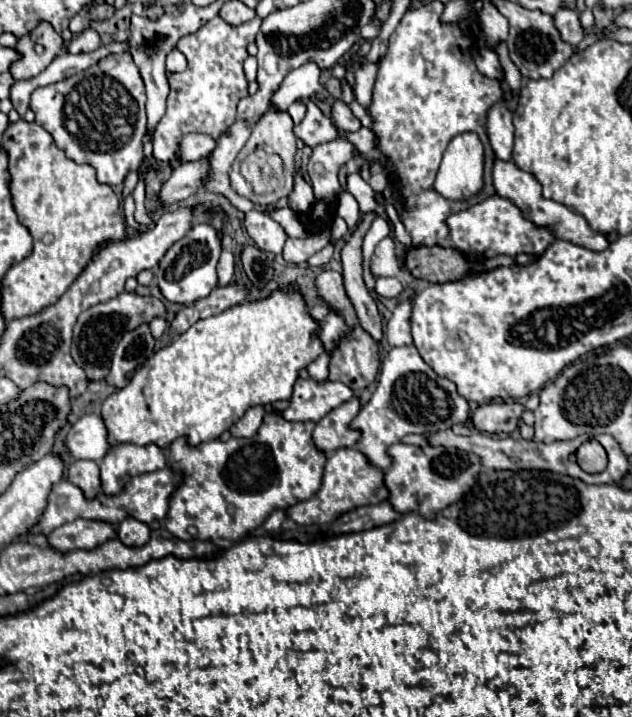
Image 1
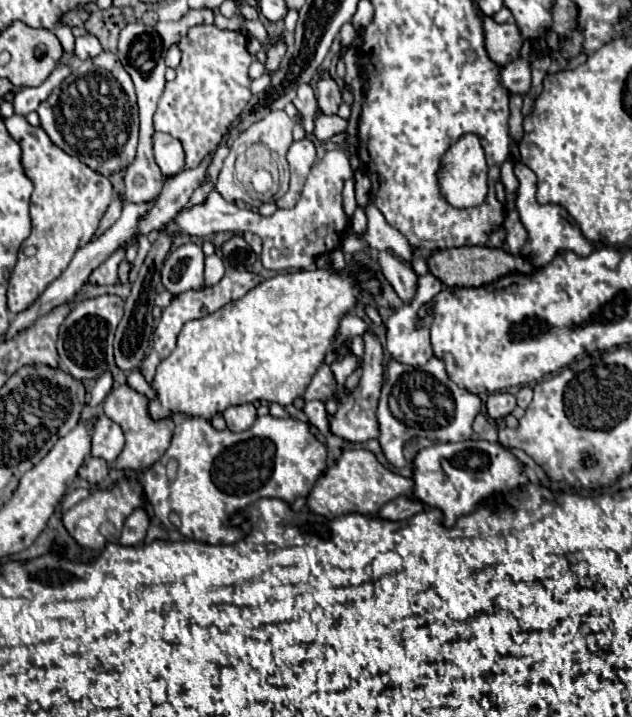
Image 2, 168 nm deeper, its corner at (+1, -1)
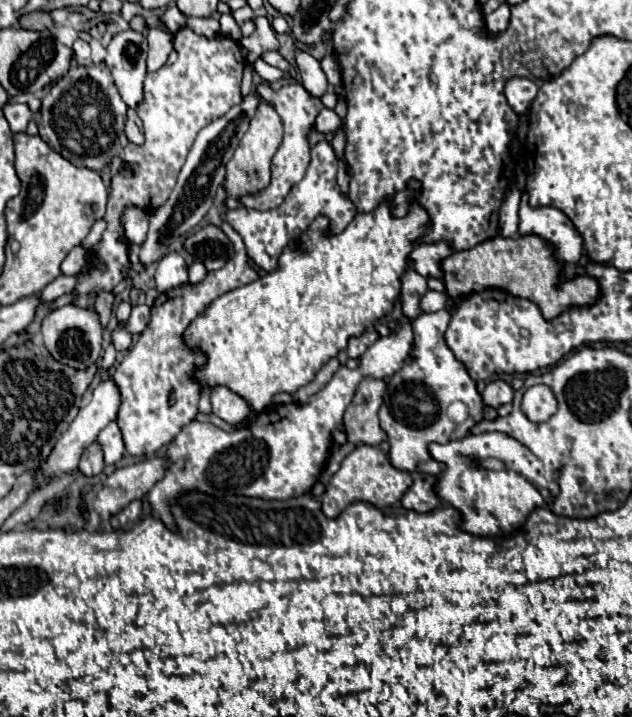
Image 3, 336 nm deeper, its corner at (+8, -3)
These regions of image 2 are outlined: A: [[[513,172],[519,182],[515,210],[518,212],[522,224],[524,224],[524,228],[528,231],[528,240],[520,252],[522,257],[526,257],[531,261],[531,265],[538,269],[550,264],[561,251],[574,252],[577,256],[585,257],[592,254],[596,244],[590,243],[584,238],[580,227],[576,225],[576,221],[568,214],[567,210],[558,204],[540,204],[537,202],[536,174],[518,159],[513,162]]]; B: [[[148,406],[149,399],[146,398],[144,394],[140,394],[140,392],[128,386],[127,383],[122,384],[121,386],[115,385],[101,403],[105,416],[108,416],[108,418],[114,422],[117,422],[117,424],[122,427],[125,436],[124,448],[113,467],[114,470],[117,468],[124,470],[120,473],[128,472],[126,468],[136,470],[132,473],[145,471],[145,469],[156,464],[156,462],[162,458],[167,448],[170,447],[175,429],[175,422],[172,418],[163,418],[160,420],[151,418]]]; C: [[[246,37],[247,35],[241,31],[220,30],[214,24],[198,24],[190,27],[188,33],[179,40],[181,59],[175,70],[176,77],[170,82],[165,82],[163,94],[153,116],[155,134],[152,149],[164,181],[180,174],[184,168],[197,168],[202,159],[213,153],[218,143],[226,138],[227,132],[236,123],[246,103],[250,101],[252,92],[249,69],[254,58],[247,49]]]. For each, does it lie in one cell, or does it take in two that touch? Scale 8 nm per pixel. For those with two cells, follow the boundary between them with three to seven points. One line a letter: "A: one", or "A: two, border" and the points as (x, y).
A: one
B: one
C: two, border (155, 132), (159, 130), (169, 133), (179, 141), (184, 152), (184, 167)

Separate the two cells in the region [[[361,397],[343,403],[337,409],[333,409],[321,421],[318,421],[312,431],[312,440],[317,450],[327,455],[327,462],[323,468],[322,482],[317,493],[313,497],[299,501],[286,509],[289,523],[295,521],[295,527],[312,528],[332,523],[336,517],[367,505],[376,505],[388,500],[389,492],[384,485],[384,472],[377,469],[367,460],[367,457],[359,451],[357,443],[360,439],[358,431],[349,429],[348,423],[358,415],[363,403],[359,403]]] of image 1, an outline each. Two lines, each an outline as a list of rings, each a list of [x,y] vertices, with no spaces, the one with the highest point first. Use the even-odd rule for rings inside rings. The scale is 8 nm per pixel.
[[[356,395],[316,423],[312,440],[317,450],[328,455],[341,448],[357,448],[360,433],[349,429],[348,423],[358,415],[363,406],[362,401],[359,403],[360,398]]]
[[[341,448],[327,455],[322,482],[317,493],[286,509],[287,521],[295,521],[295,527],[299,529],[329,525],[336,517],[350,509],[376,505],[388,500],[388,497],[389,492],[384,485],[384,472],[371,465],[359,448]]]

